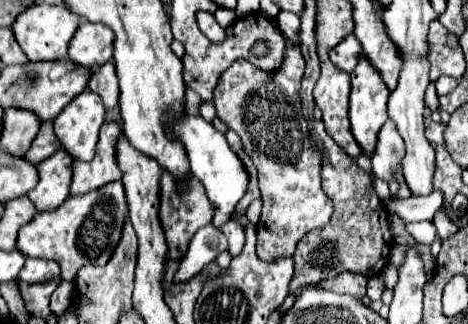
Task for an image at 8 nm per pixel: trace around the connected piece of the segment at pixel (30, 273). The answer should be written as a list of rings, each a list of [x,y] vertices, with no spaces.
[[[26,260],[18,280],[28,282],[28,284],[40,284],[58,276],[60,276],[58,264],[54,264],[52,260]]]

